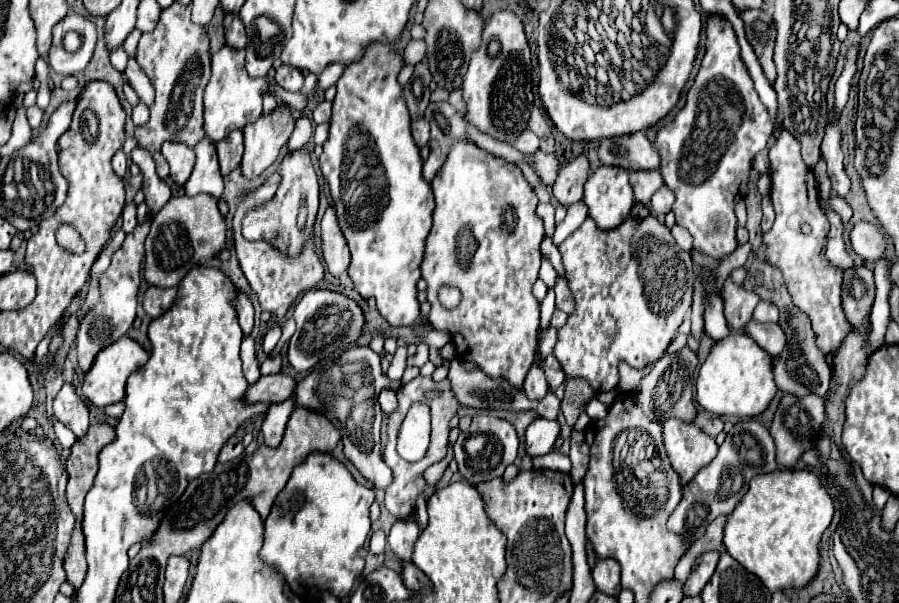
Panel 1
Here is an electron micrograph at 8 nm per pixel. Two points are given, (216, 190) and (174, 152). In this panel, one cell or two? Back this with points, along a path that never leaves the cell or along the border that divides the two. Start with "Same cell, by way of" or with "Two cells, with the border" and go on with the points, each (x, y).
Two cells, with the border (183, 186), (185, 185), (185, 182), (187, 182), (187, 180), (189, 180), (189, 178), (191, 177), (193, 168), (195, 167), (196, 154), (194, 148)

